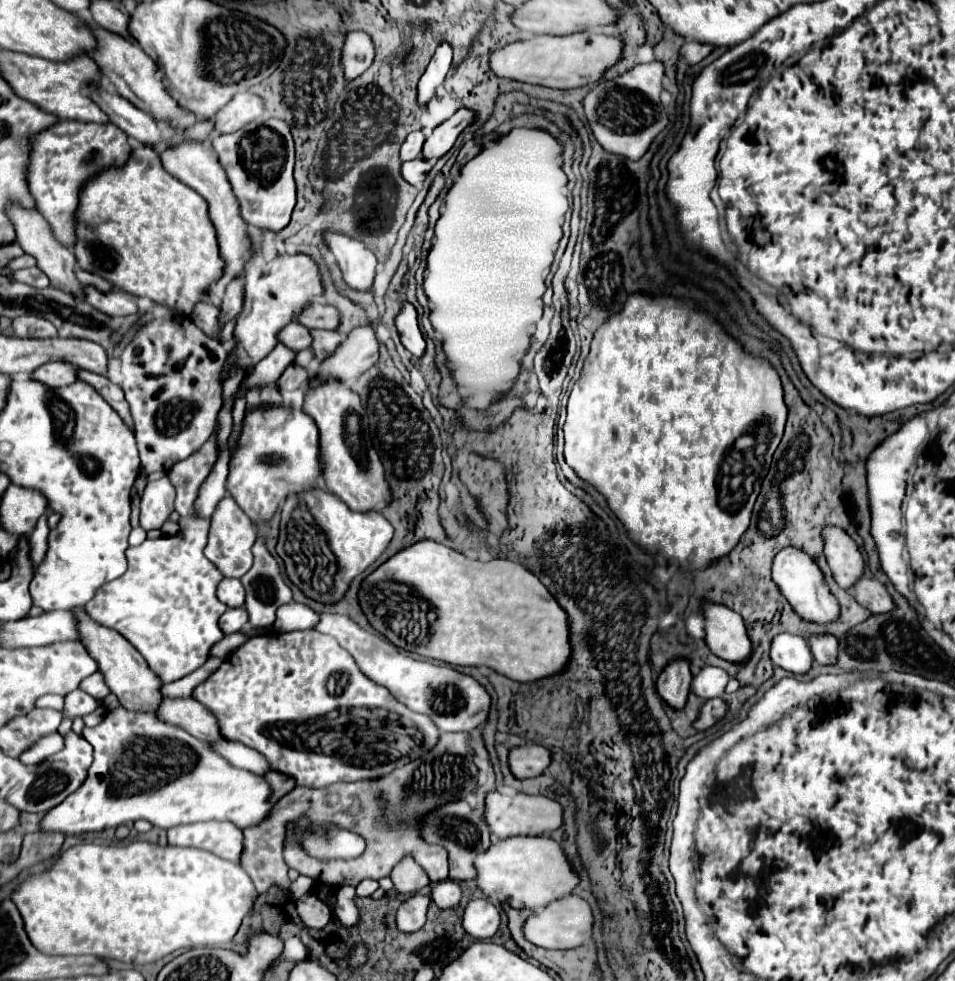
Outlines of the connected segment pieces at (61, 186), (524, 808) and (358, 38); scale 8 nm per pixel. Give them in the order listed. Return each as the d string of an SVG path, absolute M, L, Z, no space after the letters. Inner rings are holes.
M59 121L33 139L27 175L31 195L37 201L37 209L49 221L55 239L59 239L63 247L71 249L71 243L75 243L75 211L79 207L79 191L101 171L125 165L129 155L129 137L113 123Z
M491 791L485 799L485 805L485 821L491 827L491 833L501 839L511 835L551 835L563 825L563 807L555 799L543 795L517 793L515 797L509 797L501 795L499 791Z
M351 31L345 39L343 59L341 59L345 77L349 81L359 77L361 73L365 73L369 69L373 59L375 59L375 45L373 45L371 37L363 31Z

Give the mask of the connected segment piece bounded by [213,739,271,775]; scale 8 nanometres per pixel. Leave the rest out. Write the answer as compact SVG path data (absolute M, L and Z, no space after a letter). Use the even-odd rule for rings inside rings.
M219 739L217 743L213 743L213 747L215 747L217 753L221 753L221 755L223 755L231 765L235 765L235 767L253 771L253 773L257 773L257 775L263 775L263 773L267 773L267 771L271 769L271 767L267 765L265 757L263 757L259 751L247 747L247 745L239 743L239 741Z

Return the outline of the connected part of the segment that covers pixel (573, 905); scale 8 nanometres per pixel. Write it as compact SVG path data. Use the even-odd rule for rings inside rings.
M569 895L563 897L551 905L547 905L545 909L535 911L527 923L525 923L525 937L545 949L573 949L573 947L581 947L583 943L587 943L591 939L593 933L593 913L591 913L591 905L577 897L577 895ZM567 923L569 923L569 931L567 931Z

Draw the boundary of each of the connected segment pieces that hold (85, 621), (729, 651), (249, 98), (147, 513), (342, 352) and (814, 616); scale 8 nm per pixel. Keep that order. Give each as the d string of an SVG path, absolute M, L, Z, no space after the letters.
M77 609L75 613L79 619L79 631L83 637L83 645L99 663L101 673L105 675L105 681L107 681L111 693L117 695L119 703L131 711L157 711L159 703L163 701L163 695L161 695L163 681L159 679L159 675L155 675L147 667L147 661L139 655L139 651L135 651L135 647L123 635L119 635L115 629L107 629L103 625L95 623L93 619L89 619L83 613L83 609Z
M703 603L703 615L705 641L711 653L731 663L745 663L751 657L751 639L743 619L729 607L713 603Z
M241 91L215 115L215 131L219 135L239 131L243 125L261 115L265 115L263 99L249 91Z
M161 477L157 481L147 483L145 493L141 497L141 527L145 531L161 529L161 525L169 519L175 509L173 501L175 487L171 485L169 477Z
M369 323L359 325L341 343L335 355L331 355L321 363L321 367L317 369L317 375L319 377L323 375L323 379L331 375L345 383L351 383L353 377L373 367L377 357L379 357L379 341L375 337L373 327Z
M783 547L773 557L771 579L779 587L779 593L787 599L787 603L793 607L793 611L803 621L817 623L817 625L829 625L835 619L839 619L839 601L835 599L835 595L831 595L821 569L805 551L799 551L797 547Z

